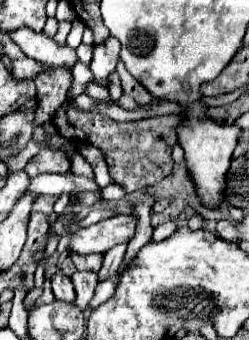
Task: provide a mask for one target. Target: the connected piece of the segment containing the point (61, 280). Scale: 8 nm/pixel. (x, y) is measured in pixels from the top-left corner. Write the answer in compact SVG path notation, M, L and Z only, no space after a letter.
M57 270L51 276L51 286L53 286L53 294L55 294L57 300L63 300L63 302L73 302L75 300L75 290L73 290L71 278L65 276L61 270Z

